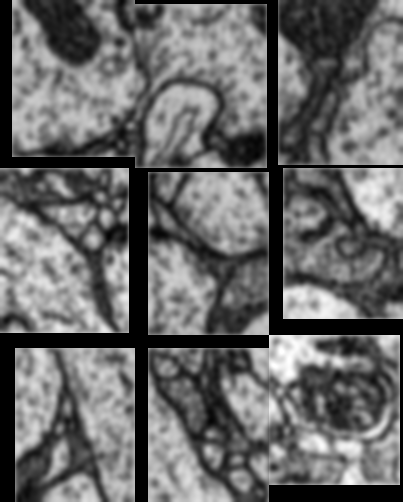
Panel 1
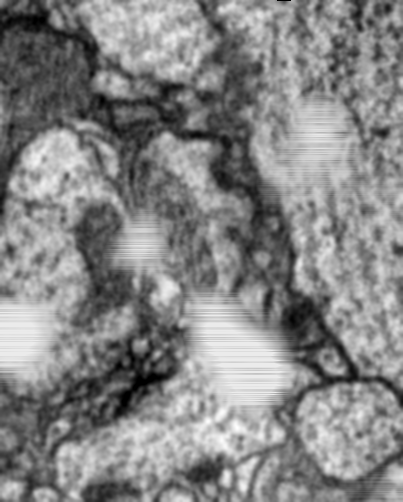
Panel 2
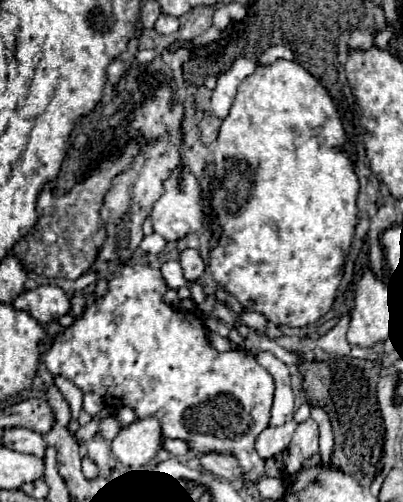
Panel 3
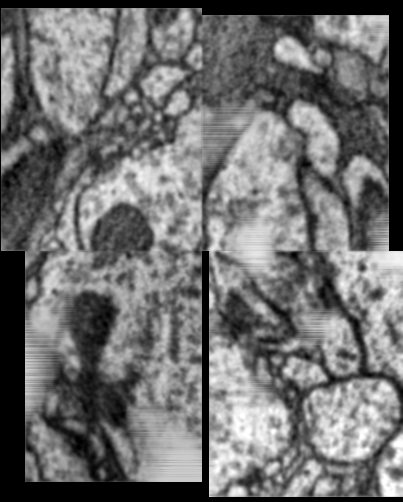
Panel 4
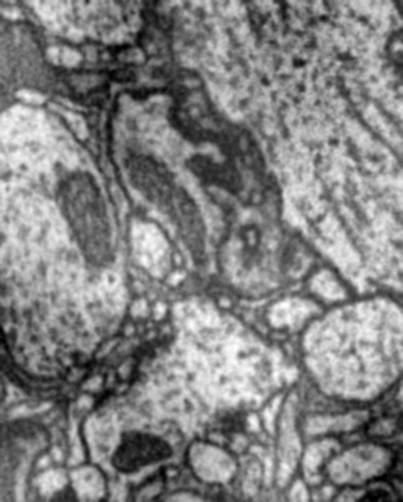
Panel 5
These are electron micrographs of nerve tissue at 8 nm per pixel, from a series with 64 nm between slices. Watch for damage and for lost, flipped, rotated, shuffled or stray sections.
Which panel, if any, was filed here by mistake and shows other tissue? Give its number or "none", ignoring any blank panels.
1

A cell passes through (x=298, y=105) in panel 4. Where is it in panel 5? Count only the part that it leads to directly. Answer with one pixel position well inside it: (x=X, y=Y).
(x=76, y=122)

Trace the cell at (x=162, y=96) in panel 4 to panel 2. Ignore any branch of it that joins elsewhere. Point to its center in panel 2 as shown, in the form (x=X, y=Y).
(x=140, y=348)

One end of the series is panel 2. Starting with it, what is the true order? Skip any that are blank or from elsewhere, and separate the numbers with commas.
2, 5, 3, 4

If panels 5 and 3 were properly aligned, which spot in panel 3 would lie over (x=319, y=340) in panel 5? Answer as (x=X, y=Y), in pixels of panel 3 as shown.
(x=18, y=333)

